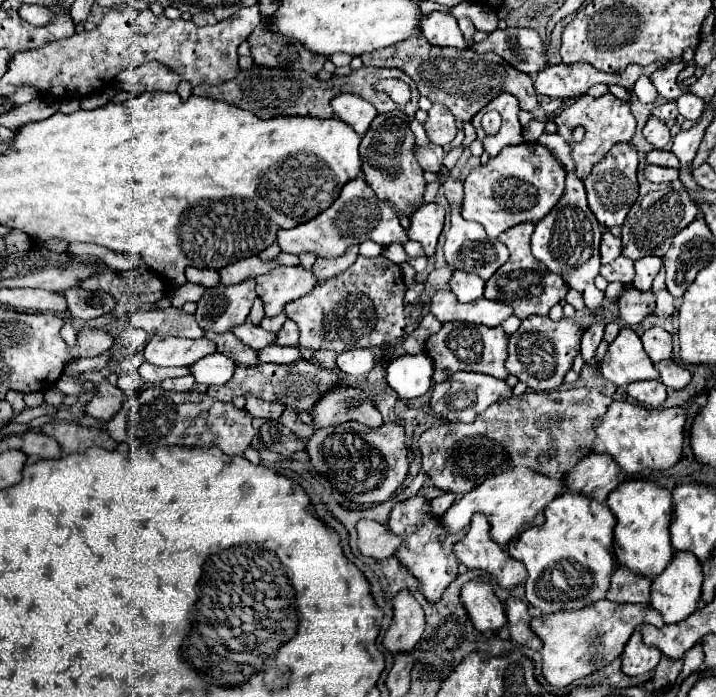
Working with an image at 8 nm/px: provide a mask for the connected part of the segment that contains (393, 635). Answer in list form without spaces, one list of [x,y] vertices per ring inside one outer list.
[[[399,591],[393,597],[395,617],[391,627],[385,631],[383,645],[395,655],[401,651],[413,651],[425,629],[425,613],[417,599],[407,591]]]

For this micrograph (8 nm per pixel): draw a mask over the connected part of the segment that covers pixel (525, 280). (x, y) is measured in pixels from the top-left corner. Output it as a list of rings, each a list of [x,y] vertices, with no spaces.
[[[525,223],[501,233],[499,241],[509,249],[511,255],[507,263],[501,265],[501,269],[497,269],[497,273],[485,283],[485,293],[483,293],[487,299],[509,305],[513,309],[513,315],[519,319],[527,319],[529,315],[547,315],[549,309],[557,305],[561,299],[565,299],[569,291],[569,285],[565,285],[565,281],[559,275],[551,273],[541,261],[533,257],[529,245],[529,235],[533,233],[533,229],[535,229],[533,223]]]

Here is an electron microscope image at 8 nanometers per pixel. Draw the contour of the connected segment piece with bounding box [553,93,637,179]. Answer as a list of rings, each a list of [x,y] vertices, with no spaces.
[[[605,93],[601,97],[591,97],[591,95],[581,95],[581,97],[575,97],[573,105],[569,109],[563,109],[555,119],[553,123],[557,125],[557,133],[571,141],[571,131],[573,127],[577,125],[583,125],[585,127],[585,137],[581,143],[571,143],[571,153],[573,153],[573,163],[575,163],[575,173],[579,179],[585,179],[593,165],[597,165],[597,161],[601,161],[601,157],[605,157],[605,153],[609,153],[609,149],[615,145],[615,143],[621,143],[621,141],[631,141],[633,133],[635,133],[635,127],[637,127],[637,121],[635,117],[631,115],[629,111],[629,105],[627,101],[621,101],[617,97],[613,97],[611,93]]]

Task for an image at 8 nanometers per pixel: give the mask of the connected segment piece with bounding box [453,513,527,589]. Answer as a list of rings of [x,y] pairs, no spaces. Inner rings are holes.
[[[475,513],[469,525],[469,533],[463,541],[455,543],[453,553],[459,563],[467,569],[483,569],[497,577],[501,587],[515,587],[525,581],[525,565],[521,561],[513,561],[503,547],[499,547],[493,537],[489,537],[489,521],[483,513]]]

